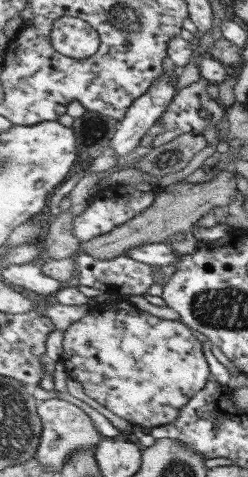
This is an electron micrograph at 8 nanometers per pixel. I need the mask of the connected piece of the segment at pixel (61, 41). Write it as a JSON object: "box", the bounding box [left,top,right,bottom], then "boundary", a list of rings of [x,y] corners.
{"box":[51,16,101,59],"boundary":[[[61,16],[55,22],[51,42],[61,54],[78,59],[93,57],[101,49],[99,32],[75,16]]]}

